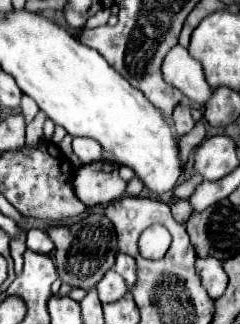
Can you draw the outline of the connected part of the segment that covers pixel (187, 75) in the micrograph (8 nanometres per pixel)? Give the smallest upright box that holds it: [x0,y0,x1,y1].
[161,44,213,106]

